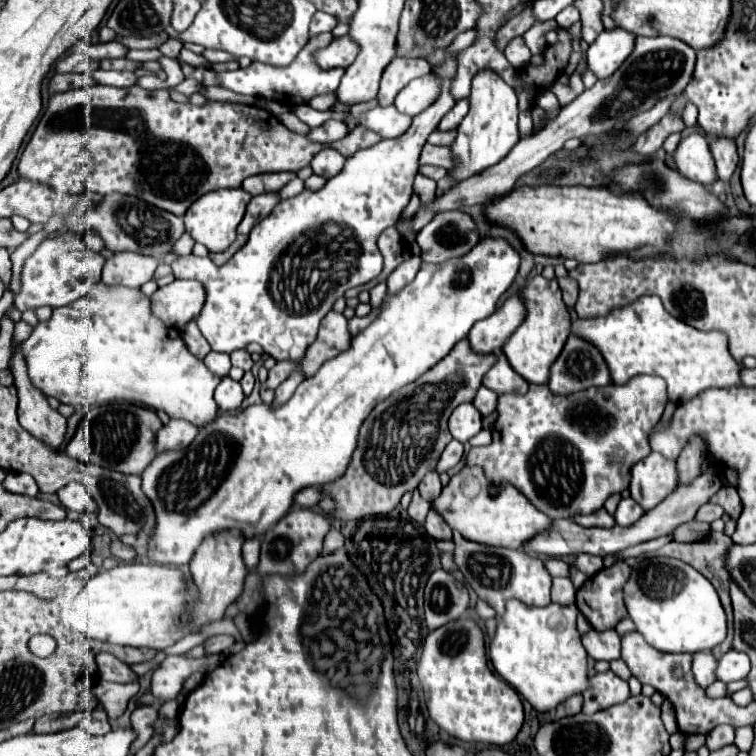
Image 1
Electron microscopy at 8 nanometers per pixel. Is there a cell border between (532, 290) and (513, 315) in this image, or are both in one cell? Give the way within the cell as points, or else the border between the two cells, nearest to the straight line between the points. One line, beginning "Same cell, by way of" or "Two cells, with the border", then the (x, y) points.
Two cells, with the border (502, 350), (510, 334), (513, 334), (513, 331), (525, 319), (525, 304), (518, 294)

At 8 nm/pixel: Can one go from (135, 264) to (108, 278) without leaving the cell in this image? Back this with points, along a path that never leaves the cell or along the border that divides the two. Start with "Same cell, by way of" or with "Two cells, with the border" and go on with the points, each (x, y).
Same cell, by way of (120, 269)

